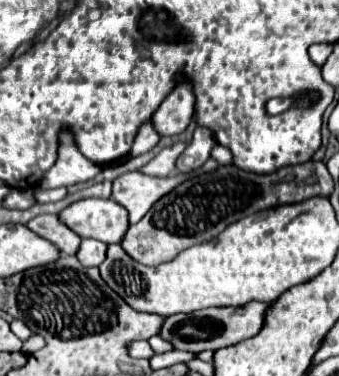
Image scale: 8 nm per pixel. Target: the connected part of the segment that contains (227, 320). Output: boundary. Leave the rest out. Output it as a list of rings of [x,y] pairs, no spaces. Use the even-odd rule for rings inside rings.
[[[249,301],[247,305],[241,305],[241,307],[207,307],[207,309],[195,311],[195,323],[193,323],[193,313],[177,313],[167,317],[159,335],[165,341],[171,341],[175,349],[181,349],[181,351],[193,351],[193,353],[199,353],[205,349],[217,351],[221,347],[229,347],[257,335],[263,327],[265,311],[269,307],[271,303],[261,303],[261,301]]]

